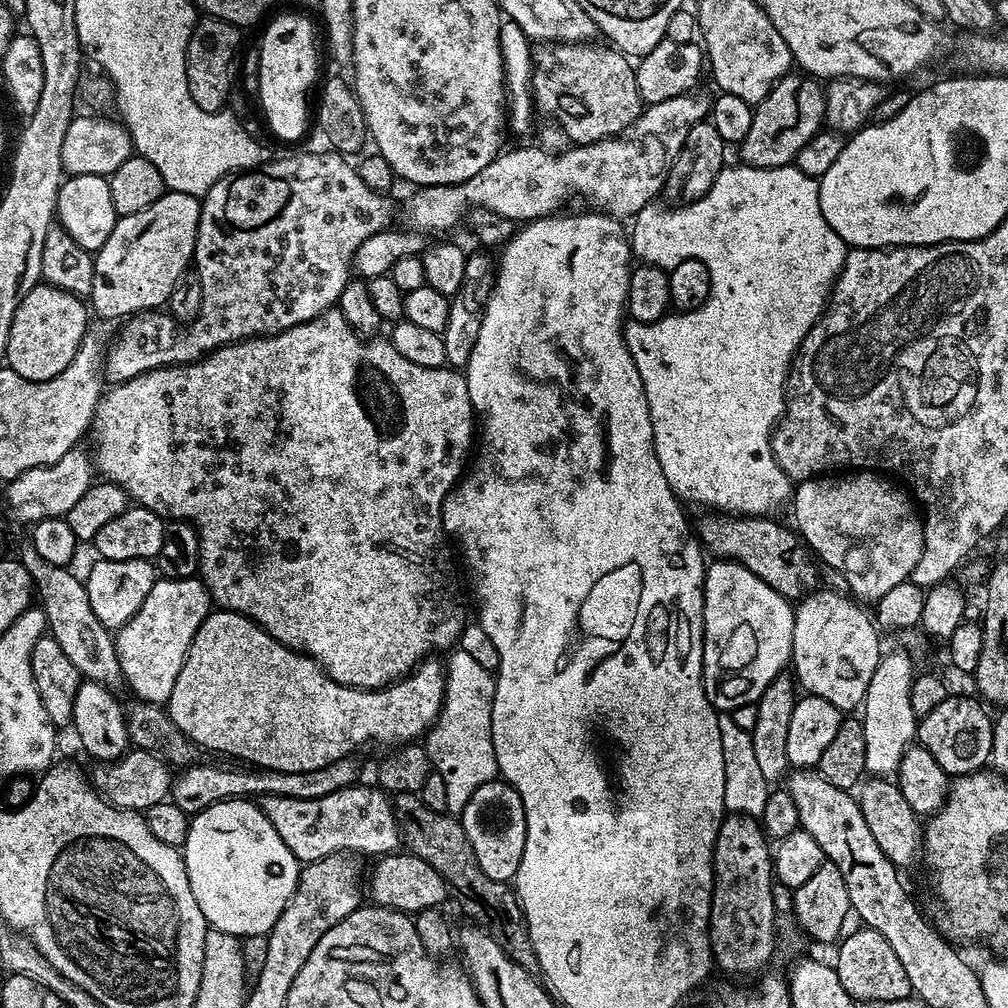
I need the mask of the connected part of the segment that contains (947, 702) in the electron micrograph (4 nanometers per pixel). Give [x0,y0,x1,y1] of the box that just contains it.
[918,694,994,778]

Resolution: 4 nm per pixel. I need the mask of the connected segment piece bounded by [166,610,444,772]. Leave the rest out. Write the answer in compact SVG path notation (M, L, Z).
M213 610L198 626L198 634L194 634L194 642L186 654L186 662L182 662L182 670L178 673L178 682L174 682L174 690L170 690L170 698L166 705L168 717L193 740L195 744L200 745L201 749L212 752L221 752L224 756L237 756L240 761L248 766L257 768L269 768L270 770L322 770L334 762L351 757L352 752L359 750L363 744L368 744L373 740L376 744L392 744L388 746L403 746L409 742L416 742L427 733L428 729L436 723L440 707L444 701L444 664L439 659L429 658L421 660L403 680L397 680L395 684L388 684L385 688L351 688L345 684L334 682L324 673L323 668L317 660L311 656L305 656L299 652L288 648L282 642L278 642L269 634L269 632L260 624L248 616L243 616L237 612L226 612L223 610Z

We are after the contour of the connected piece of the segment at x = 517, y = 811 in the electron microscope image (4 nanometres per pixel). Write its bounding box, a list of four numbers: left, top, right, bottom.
[458,778,526,881]

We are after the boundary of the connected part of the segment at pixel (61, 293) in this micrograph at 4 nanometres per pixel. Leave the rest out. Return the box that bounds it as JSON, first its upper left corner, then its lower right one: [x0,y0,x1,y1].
[7,284,90,382]

